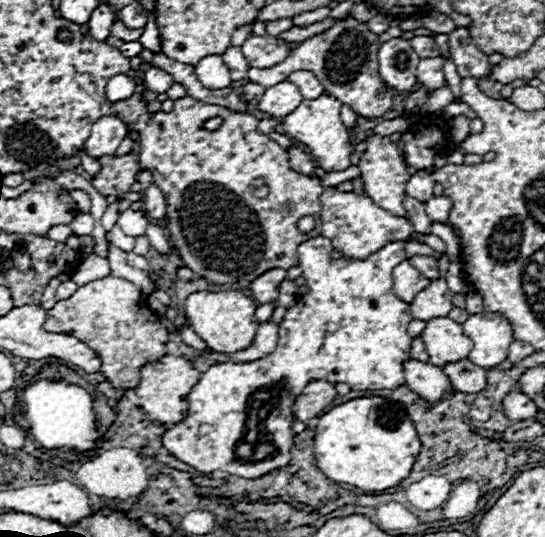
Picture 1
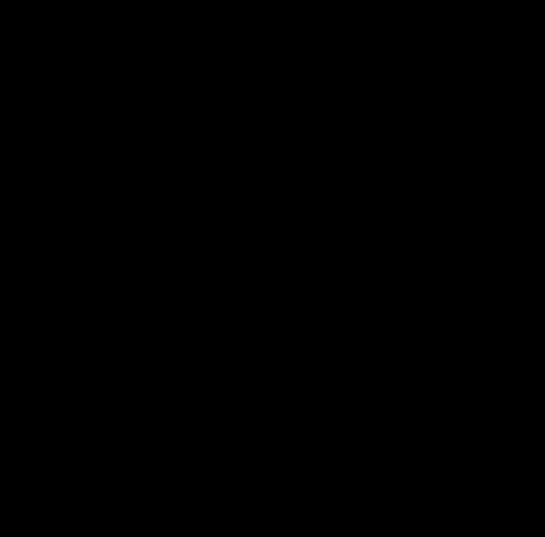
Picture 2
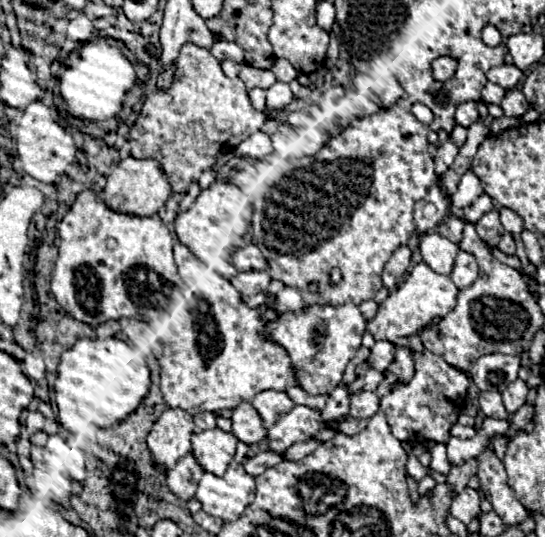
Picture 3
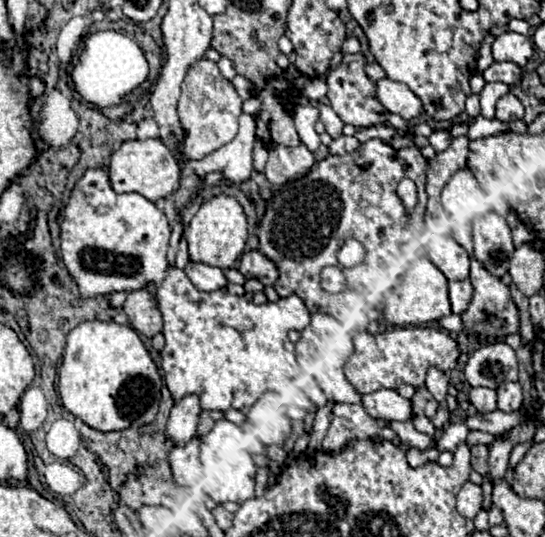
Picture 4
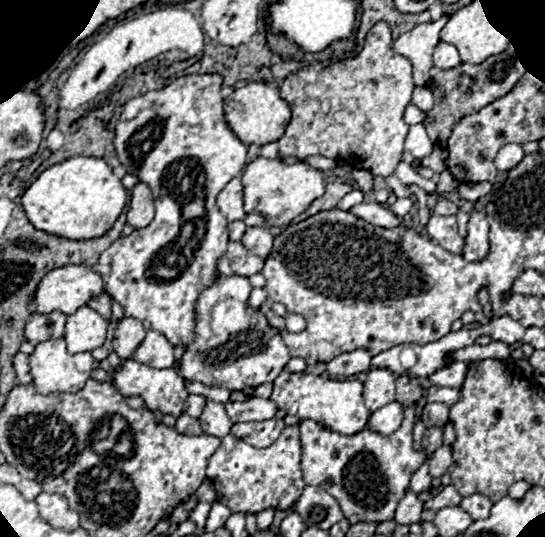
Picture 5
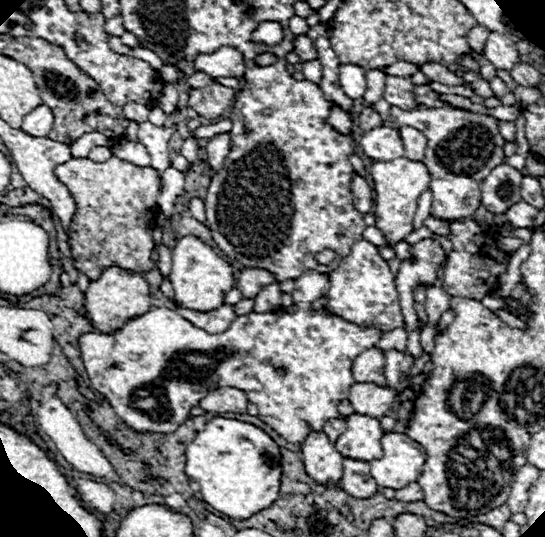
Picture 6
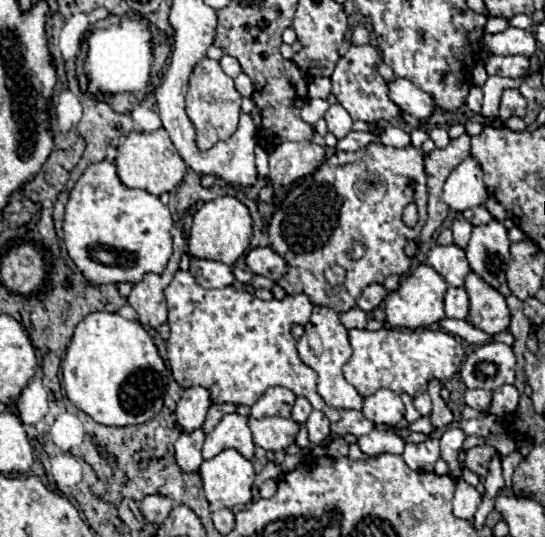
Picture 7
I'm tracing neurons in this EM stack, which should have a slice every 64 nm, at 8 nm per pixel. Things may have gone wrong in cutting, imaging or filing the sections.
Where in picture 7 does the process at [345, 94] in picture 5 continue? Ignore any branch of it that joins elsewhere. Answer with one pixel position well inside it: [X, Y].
[214, 106]

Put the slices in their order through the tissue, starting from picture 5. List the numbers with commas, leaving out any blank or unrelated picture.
5, 3, 6, 1, 4, 7

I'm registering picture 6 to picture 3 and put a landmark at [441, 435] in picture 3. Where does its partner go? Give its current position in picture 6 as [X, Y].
[509, 271]

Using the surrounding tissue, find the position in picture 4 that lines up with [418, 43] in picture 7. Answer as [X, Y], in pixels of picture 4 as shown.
[414, 47]

